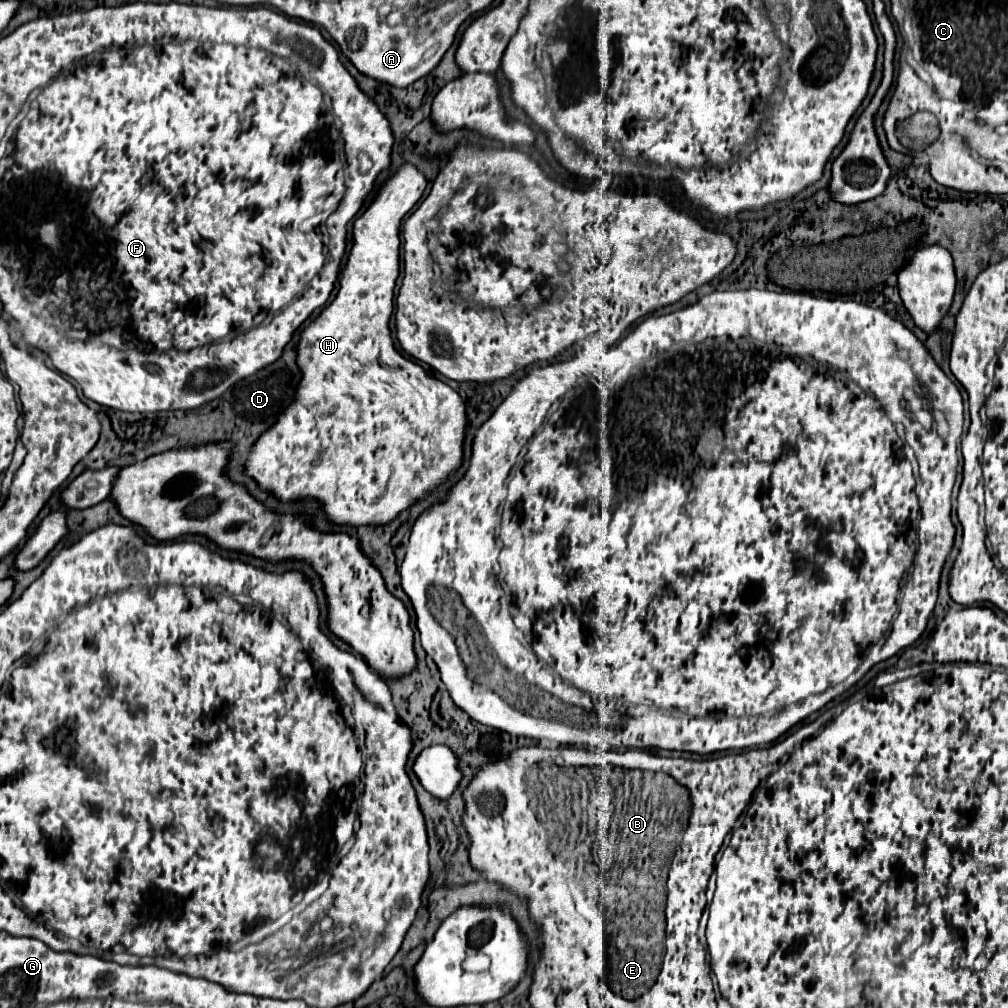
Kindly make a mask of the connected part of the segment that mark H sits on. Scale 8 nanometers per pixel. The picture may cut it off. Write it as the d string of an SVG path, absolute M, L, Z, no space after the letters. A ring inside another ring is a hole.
M402 163L396 173L392 173L378 189L364 213L360 213L354 221L354 233L352 233L352 249L348 253L348 261L344 265L344 271L340 275L340 289L334 297L334 301L320 311L320 315L300 333L300 339L296 343L296 363L302 371L300 385L296 387L296 397L292 399L292 405L284 409L284 413L278 417L276 425L268 427L252 445L248 451L248 461L244 463L244 473L252 477L258 487L266 493L272 493L278 501L282 503L294 503L300 499L316 499L322 505L322 511L326 513L326 519L336 525L350 525L350 527L360 527L360 525L388 525L392 523L402 511L406 511L410 505L414 505L418 499L422 499L426 493L434 493L442 483L450 479L450 475L462 465L462 445L466 437L466 413L464 413L464 401L460 401L460 395L446 383L438 381L436 377L430 377L420 365L408 361L402 357L392 343L390 327L388 321L392 317L392 299L394 299L394 283L398 277L398 259L400 259L400 221L402 217L414 207L414 203L422 197L422 191L426 187L426 177L416 169L414 163Z

